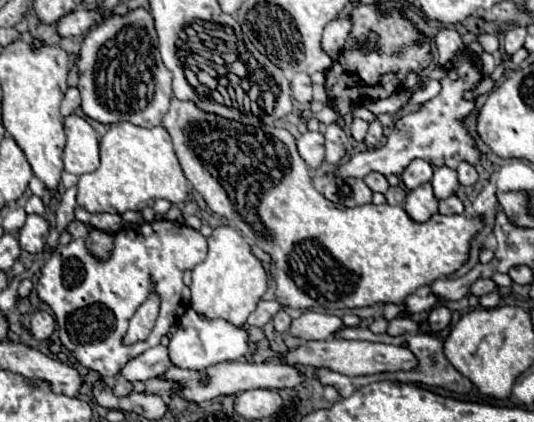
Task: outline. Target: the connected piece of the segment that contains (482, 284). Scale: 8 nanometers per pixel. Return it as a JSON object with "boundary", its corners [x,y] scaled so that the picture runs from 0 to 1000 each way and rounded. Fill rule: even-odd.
{"boundary":[[[893,661],[886,675],[882,675],[882,699],[890,704],[904,704],[912,694],[919,694],[927,685],[927,671],[919,661]]]}

